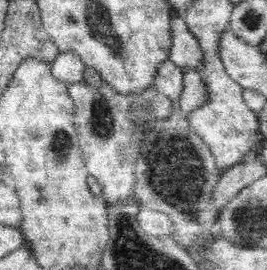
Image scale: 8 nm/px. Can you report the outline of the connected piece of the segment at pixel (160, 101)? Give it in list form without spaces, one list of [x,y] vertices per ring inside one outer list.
[[[82,80],[67,87],[74,103],[73,121],[88,174],[96,177],[102,186],[101,197],[107,207],[120,202],[125,205],[134,199],[134,164],[140,156],[143,132],[154,121],[168,117],[178,106],[154,86],[146,88],[142,94],[120,94],[105,81],[102,87],[90,86]]]

